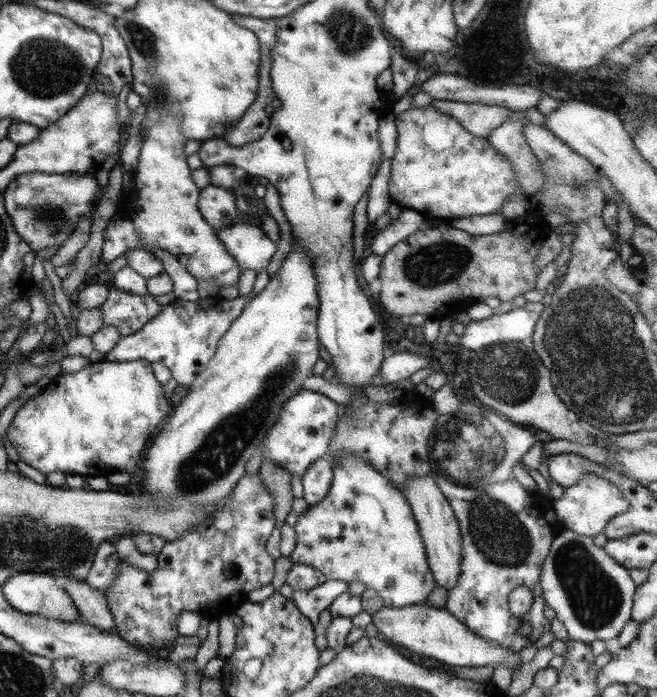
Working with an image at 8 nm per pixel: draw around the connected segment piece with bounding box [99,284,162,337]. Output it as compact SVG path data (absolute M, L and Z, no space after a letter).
M113 284L108 289L108 298L99 307L102 309L102 326L118 328L120 336L140 331L162 309L162 300L152 295L138 295L118 290Z

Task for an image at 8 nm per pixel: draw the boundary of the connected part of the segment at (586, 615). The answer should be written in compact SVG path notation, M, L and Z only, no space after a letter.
M566 528L559 529L550 552L542 564L542 598L550 606L572 640L591 644L617 637L631 619L636 584L629 571L594 544L591 536L582 536Z

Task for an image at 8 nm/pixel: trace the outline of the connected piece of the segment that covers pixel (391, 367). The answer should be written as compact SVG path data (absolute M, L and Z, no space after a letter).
M400 352L388 355L382 360L380 376L387 384L409 378L417 370L427 368L429 362L423 356L412 352Z

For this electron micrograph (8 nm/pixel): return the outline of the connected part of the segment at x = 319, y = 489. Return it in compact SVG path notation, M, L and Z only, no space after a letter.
M327 456L314 462L302 479L304 500L309 506L321 502L330 491L333 480L333 464Z

